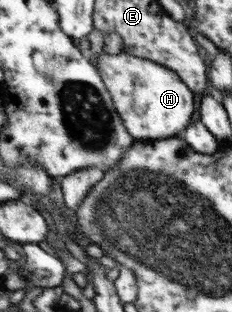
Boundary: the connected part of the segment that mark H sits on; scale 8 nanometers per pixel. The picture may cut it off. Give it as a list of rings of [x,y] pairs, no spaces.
[[[123,50],[117,55],[102,51],[97,60],[97,69],[113,96],[117,112],[135,139],[161,140],[177,137],[189,127],[196,103],[192,90],[182,81],[182,77],[178,77],[178,73],[160,62],[134,57]]]

